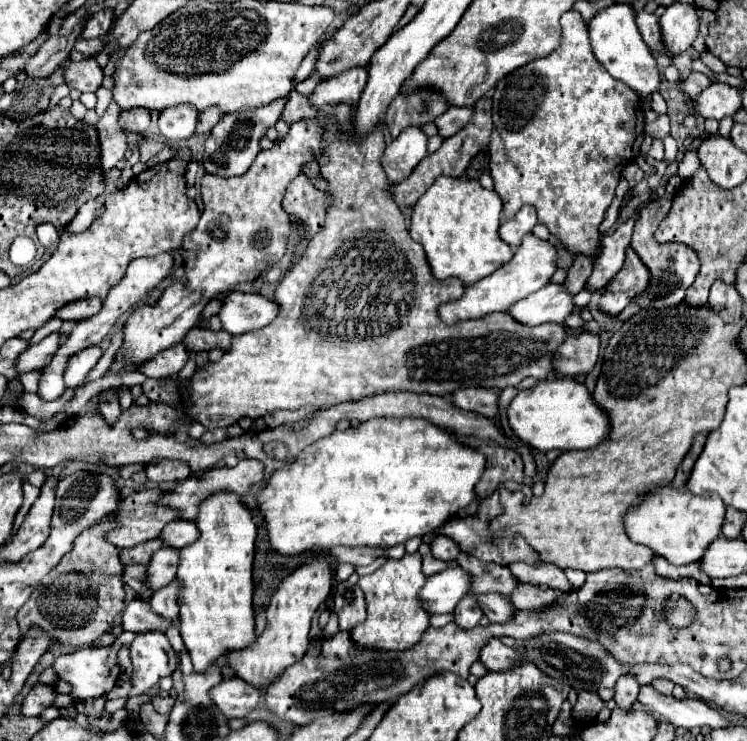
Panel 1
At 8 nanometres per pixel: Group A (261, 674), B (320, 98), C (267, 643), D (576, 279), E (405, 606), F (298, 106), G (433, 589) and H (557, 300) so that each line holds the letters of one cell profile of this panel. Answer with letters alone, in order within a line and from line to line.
A C
B
D
E
F
G
H

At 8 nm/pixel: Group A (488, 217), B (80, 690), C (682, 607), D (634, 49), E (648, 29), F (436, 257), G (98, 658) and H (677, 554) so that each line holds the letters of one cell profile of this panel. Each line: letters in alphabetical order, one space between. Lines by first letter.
A F
B G
C
D
E
H

